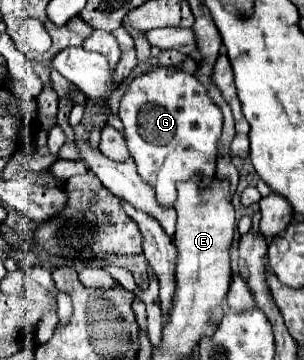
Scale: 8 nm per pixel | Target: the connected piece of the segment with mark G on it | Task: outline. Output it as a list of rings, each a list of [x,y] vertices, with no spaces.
[[[175,68],[149,70],[145,76],[129,84],[121,100],[121,106],[119,106],[119,118],[125,126],[127,148],[129,148],[131,158],[137,164],[139,176],[157,192],[159,204],[173,206],[177,200],[177,182],[189,180],[193,174],[203,176],[203,182],[209,184],[209,180],[215,174],[217,142],[219,142],[221,128],[223,128],[223,116],[195,76],[175,70]]]

